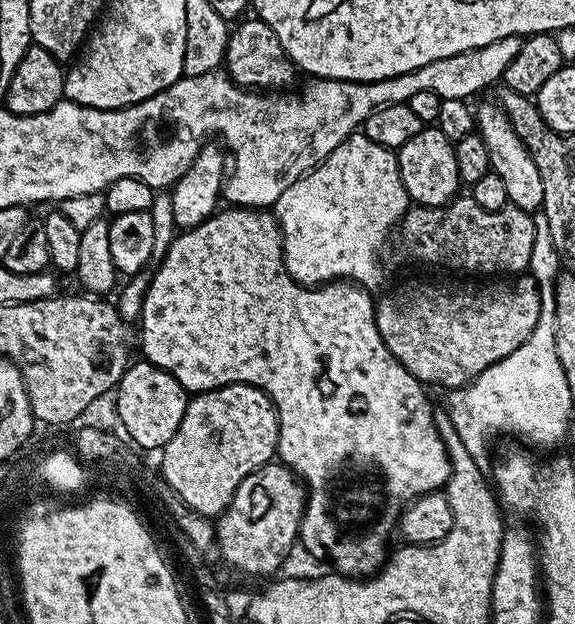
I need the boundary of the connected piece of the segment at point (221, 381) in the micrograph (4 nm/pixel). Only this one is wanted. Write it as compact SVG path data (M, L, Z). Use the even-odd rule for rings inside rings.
M224 208L218 209L215 213L208 218L203 224L199 224L190 230L182 230L176 235L173 243L166 255L159 261L157 271L152 271L152 278L149 282L149 290L145 294L143 300L142 312L140 314L139 326L141 326L141 350L143 353L144 361L150 362L152 366L157 366L161 370L167 371L170 376L182 386L190 395L196 396L205 393L207 390L217 390L221 386L229 386L233 382L245 382L249 386L257 386L271 399L277 411L277 452L276 457L279 459L281 465L288 466L293 471L294 475L307 487L307 497L305 500L305 513L301 516L301 529L299 531L300 545L305 545L307 549L313 554L318 554L321 558L326 558L330 562L332 569L338 574L343 574L347 578L356 578L364 580L377 573L387 561L389 550L389 537L395 534L398 529L401 515L406 506L415 498L421 497L422 494L431 494L440 491L445 483L449 481L451 467L449 465L449 452L445 448L445 441L441 438L441 434L437 430L437 425L433 419L435 407L429 403L429 398L425 395L426 387L419 381L417 377L411 372L407 372L407 368L396 358L393 353L387 348L384 338L381 333L377 331L377 323L375 321L374 311L364 310L361 307L361 294L362 291L353 284L325 284L320 288L310 288L302 286L301 283L296 282L287 271L285 271L285 264L281 260L281 237L280 231L277 229L277 220L273 217L272 213L262 212L257 208Z

